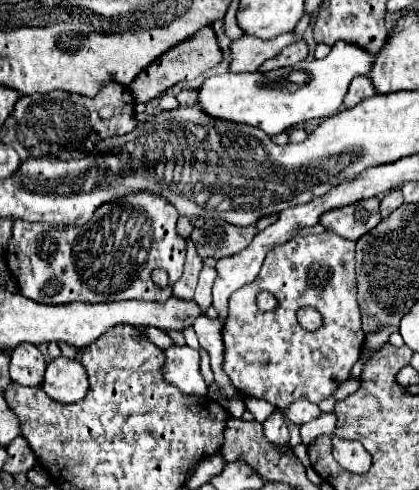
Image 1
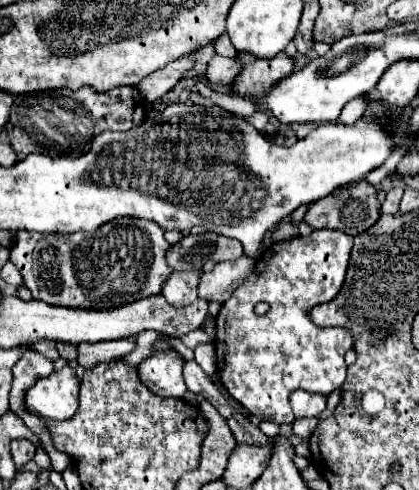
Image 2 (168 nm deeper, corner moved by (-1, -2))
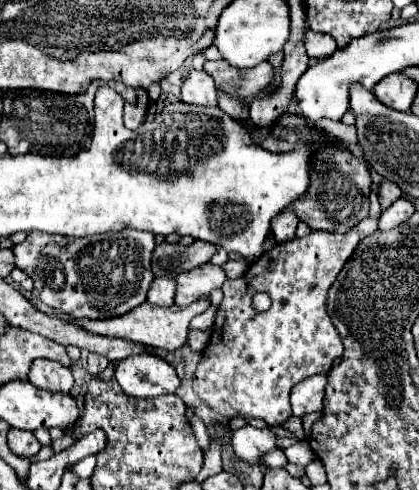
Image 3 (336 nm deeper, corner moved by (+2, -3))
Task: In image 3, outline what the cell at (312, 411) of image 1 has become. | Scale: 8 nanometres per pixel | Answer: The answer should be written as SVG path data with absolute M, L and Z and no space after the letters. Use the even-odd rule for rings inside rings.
M310 376L296 384L290 394L292 414L304 416L310 412L322 412L322 400L324 400L324 386L328 378L326 376Z

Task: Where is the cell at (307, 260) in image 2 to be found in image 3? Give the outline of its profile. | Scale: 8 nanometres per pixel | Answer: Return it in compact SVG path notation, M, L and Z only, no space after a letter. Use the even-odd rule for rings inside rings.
M358 230L346 234L310 232L304 238L272 246L250 264L246 274L236 280L226 280L222 286L224 300L218 306L210 342L202 352L202 360L194 374L196 396L214 406L226 418L252 416L264 420L268 426L282 426L292 416L288 402L292 386L314 374L328 376L336 358L342 356L342 338L326 314L326 294L358 242ZM256 292L266 292L272 298L272 306L264 314L256 314L252 308L252 296Z

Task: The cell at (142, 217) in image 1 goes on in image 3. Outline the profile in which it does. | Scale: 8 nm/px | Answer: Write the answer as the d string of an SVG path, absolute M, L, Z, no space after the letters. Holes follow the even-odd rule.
M134 228L124 232L106 232L106 236L64 238L44 232L30 232L28 238L14 246L16 268L24 270L40 294L42 304L72 318L104 320L130 312L146 302L146 292L154 280L152 252L154 234Z

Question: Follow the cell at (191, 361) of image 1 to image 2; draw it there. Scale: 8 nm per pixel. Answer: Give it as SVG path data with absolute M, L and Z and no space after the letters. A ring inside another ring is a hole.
M151 355L139 363L137 375L149 391L159 397L181 399L187 393L185 381L181 379L181 355Z

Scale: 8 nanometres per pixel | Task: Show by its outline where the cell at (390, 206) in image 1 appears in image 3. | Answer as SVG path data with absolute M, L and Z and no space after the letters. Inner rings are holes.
M382 180L380 182L380 192L378 192L378 198L380 198L380 206L386 210L394 200L398 200L402 196L402 190L398 188L398 184L390 184L390 180Z

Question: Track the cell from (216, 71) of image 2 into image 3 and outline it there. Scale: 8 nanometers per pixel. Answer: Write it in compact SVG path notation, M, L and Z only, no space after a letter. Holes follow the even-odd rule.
M192 70L182 84L182 102L200 104L200 106L216 106L216 88L210 74L204 70Z

